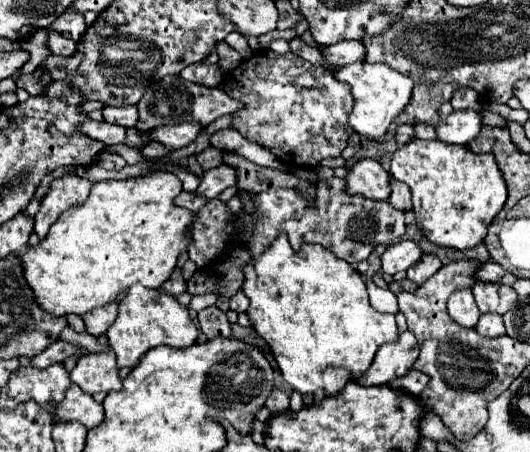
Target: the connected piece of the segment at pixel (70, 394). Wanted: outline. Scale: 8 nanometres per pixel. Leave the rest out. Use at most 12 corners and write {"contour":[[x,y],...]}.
{"contour":[[70,385],[58,417],[98,427],[104,407],[92,395]]}

